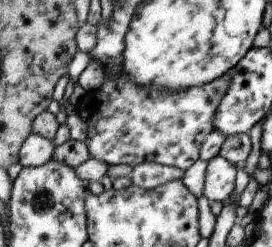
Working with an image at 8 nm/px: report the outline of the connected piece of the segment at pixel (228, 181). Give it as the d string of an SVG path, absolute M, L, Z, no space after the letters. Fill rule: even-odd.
M222 156L209 159L203 177L203 196L222 203L233 191L234 174L234 166Z

